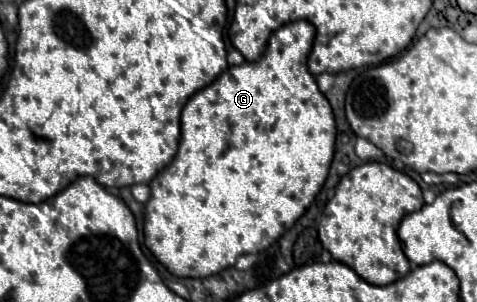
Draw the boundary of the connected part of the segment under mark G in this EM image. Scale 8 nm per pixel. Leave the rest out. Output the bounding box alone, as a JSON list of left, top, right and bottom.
[145,21,335,277]

